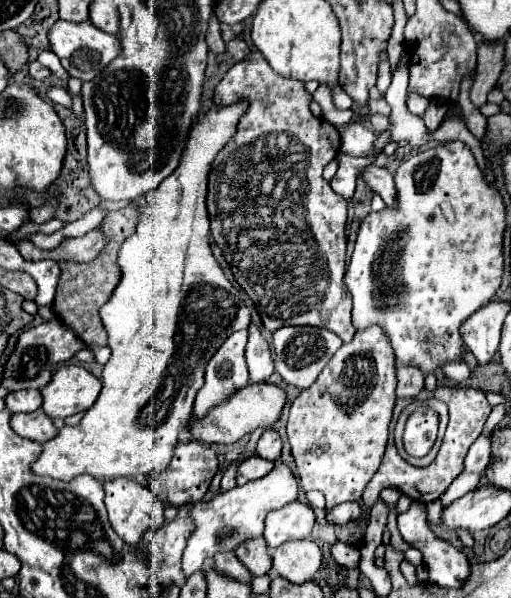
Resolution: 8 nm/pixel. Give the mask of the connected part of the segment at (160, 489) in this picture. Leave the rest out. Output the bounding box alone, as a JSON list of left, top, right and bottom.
[150,441,218,507]

